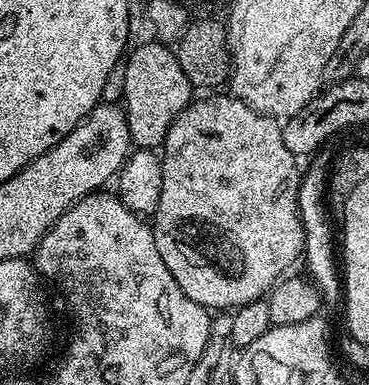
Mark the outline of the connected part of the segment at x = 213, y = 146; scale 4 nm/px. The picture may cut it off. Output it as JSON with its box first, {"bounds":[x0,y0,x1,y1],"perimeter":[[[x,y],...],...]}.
{"bounds":[152,93,305,313],"perimeter":[[[224,93],[213,94],[213,99],[197,98],[170,125],[162,144],[162,197],[152,227],[158,253],[174,273],[178,289],[216,313],[264,299],[287,267],[305,254],[298,201],[302,167],[286,149],[281,124],[231,93],[220,94]]]}

